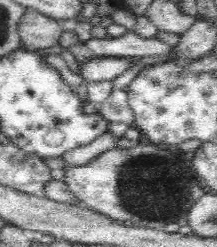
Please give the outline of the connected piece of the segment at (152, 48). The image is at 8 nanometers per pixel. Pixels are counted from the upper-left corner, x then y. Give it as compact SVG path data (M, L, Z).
M128 31L123 36L104 39L90 38L83 42L94 57L135 57L143 58L144 65L152 65L156 60L165 59L169 55L171 46L156 38L145 39L134 31Z

